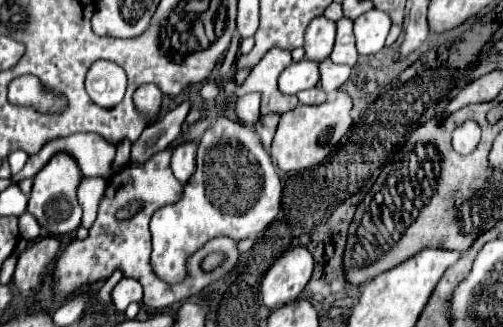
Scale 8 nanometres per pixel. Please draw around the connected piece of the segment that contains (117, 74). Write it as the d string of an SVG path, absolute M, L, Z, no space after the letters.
M96 61L88 71L86 91L100 107L114 107L126 93L126 71L114 61Z

